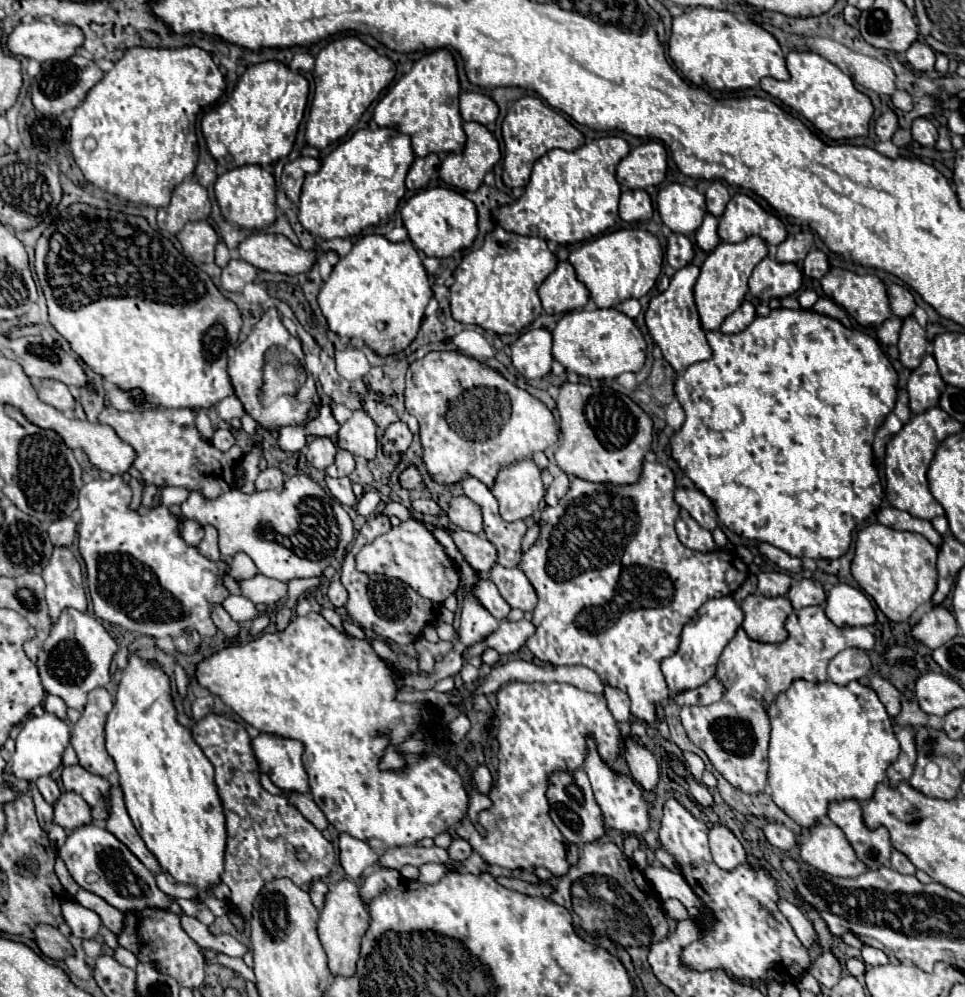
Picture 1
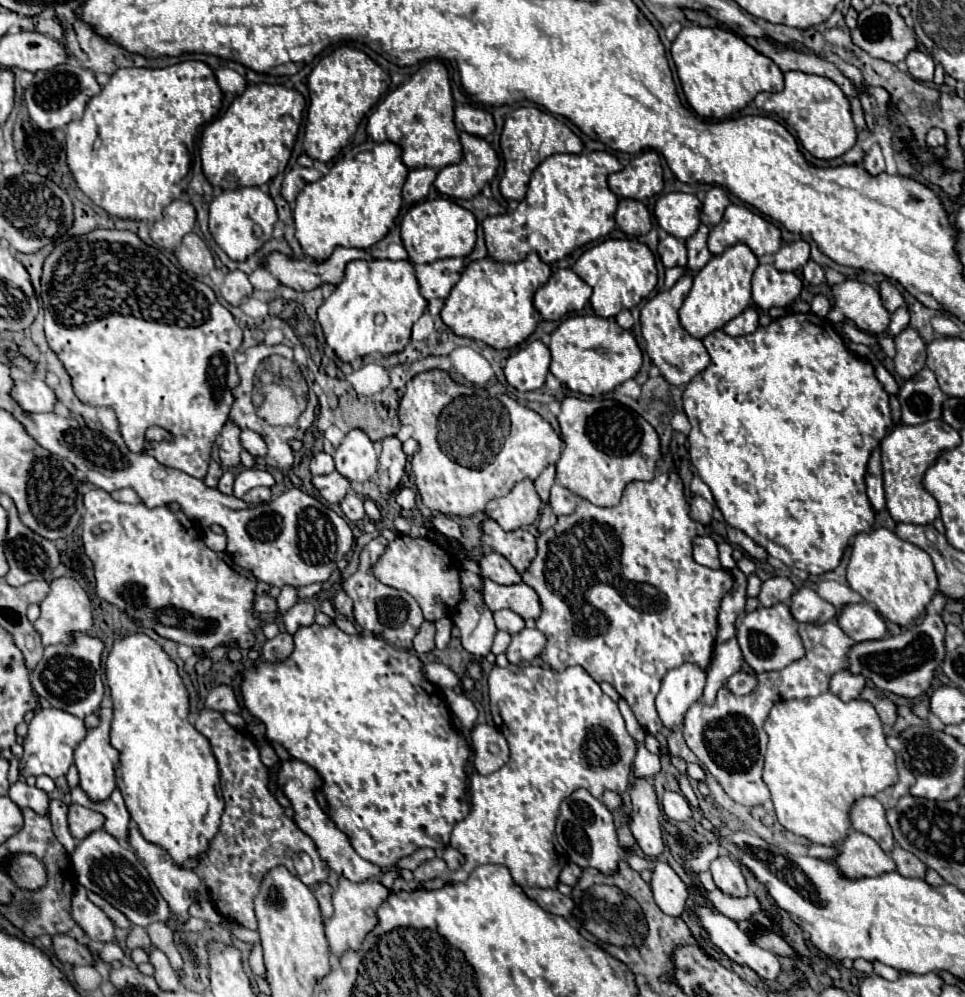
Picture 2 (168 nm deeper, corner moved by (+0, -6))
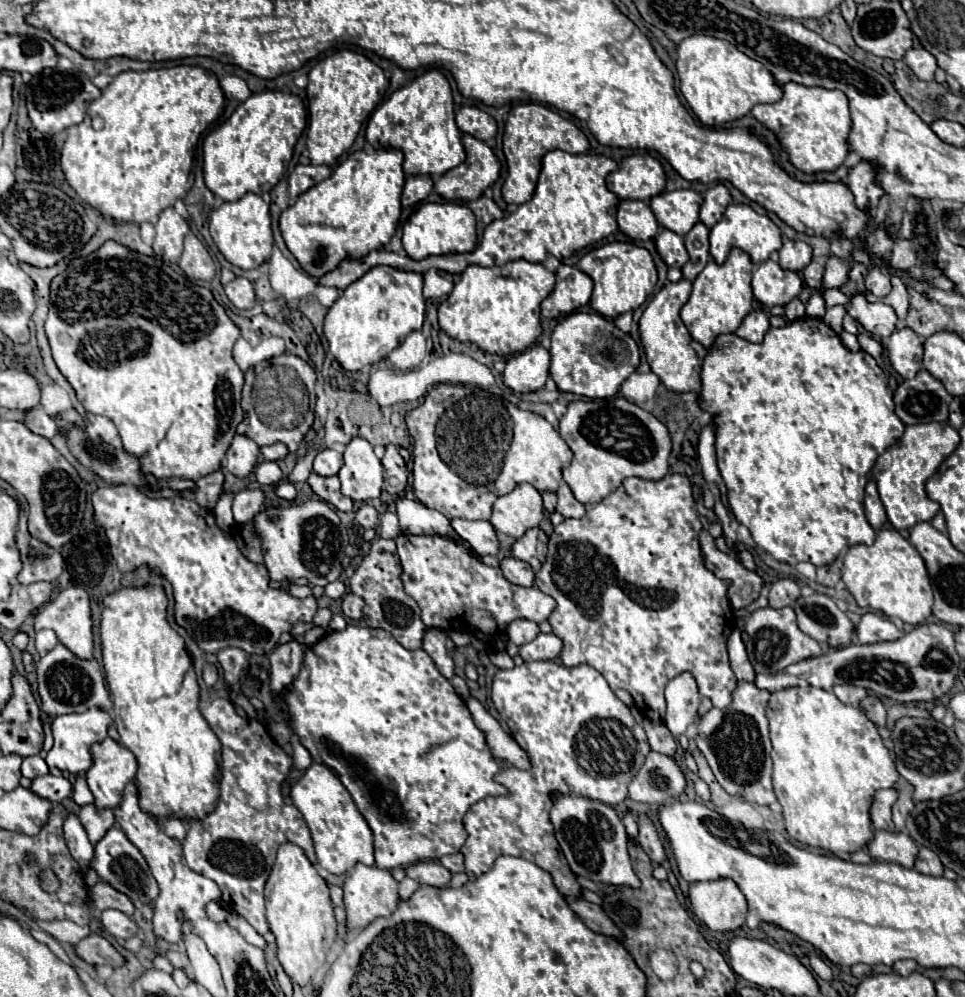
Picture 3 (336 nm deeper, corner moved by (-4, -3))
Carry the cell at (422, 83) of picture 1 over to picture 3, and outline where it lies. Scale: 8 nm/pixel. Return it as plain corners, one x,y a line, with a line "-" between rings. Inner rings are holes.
438,69
426,71
410,85
396,89
382,105
378,105
366,125
366,139
376,149
400,149
404,153
404,173
410,175
440,177
466,161
462,133
454,123
452,89

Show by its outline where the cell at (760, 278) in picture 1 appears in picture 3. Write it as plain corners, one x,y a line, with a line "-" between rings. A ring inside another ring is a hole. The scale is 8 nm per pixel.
768,259
754,269
752,291
762,305
786,305
800,295
802,279
794,271
786,271
776,261

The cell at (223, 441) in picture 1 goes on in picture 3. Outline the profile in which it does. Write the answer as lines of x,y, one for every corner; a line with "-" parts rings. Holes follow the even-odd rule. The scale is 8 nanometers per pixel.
234,435
232,445
226,453
226,459
228,459
226,469
236,477
248,477
258,461
258,455
260,455
260,449
252,439
244,435

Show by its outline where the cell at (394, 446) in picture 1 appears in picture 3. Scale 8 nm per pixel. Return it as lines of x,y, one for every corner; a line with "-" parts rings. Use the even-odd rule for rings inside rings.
386,445
386,455
382,457
382,465
384,465
384,489
392,495
402,493
406,489
408,469
396,445

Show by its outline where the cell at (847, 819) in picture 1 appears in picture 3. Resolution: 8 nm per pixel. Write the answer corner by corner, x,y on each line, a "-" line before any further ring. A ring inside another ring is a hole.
880,789
874,795
874,801
870,805
870,819
874,829
890,831
890,807
898,799
898,793
894,789

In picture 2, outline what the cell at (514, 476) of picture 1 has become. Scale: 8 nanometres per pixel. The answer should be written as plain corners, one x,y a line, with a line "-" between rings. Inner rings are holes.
522,480
508,496
494,498
486,506
486,516
498,522
506,532
530,526
538,520
542,502
530,480

